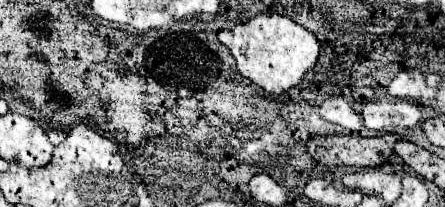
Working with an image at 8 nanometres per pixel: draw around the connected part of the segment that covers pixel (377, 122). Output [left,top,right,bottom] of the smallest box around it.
[362,100,422,132]

